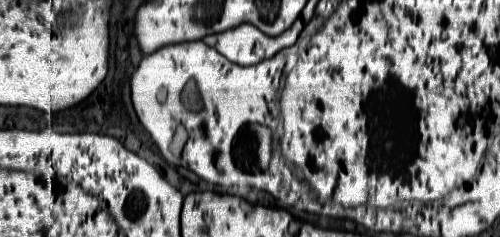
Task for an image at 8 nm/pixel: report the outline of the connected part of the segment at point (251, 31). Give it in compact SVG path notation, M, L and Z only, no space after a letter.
M302 18L302 22L294 22L292 28L288 28L284 34L272 38L272 36L262 34L256 26L242 24L218 34L214 48L234 64L252 66L270 58L272 54L276 54L278 50L286 46L294 46L304 26L306 22Z

